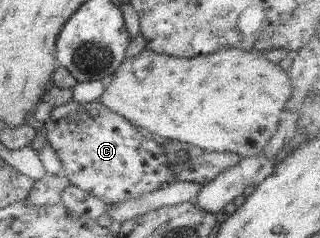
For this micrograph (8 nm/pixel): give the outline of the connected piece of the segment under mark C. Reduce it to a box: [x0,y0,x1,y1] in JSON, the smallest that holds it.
[44,99,174,204]

